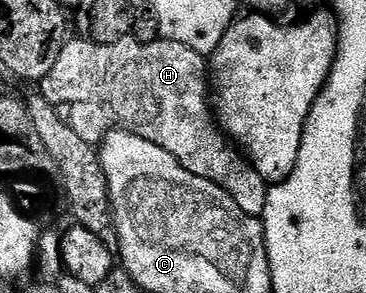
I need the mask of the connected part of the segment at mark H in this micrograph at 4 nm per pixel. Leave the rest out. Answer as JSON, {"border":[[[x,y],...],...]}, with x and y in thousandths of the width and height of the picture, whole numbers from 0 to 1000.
{"border":[[[251,130],[230,133],[180,133],[178,157],[167,167],[161,198],[150,198],[150,225],[139,225],[139,253],[128,253],[128,266],[117,266],[107,280],[109,324],[126,328],[139,352],[158,362],[189,355],[183,416],[205,444],[205,457],[216,457],[216,471],[227,471],[240,491],[265,498],[279,488],[281,471],[295,464],[301,451],[322,444],[333,451],[366,451],[380,471],[402,471],[402,485],[423,485],[423,498],[445,498],[445,512],[456,512],[456,526],[467,526],[486,546],[514,597],[544,597],[549,608],[571,611],[590,635],[607,638],[653,696],[656,713],[667,727],[705,744],[721,741],[738,631],[694,580],[691,563],[680,556],[678,543],[628,488],[604,427],[596,423],[585,372],[577,365],[577,300],[566,283],[566,205],[552,181],[522,171],[522,157],[500,157],[489,143],[448,130],[432,130],[399,150],[372,130],[317,137],[301,150],[270,150]]]}

